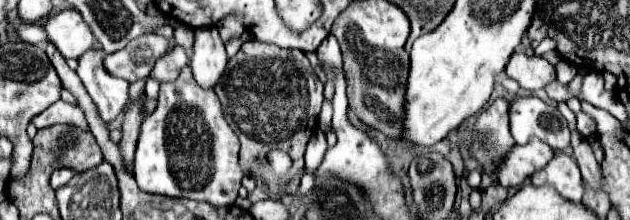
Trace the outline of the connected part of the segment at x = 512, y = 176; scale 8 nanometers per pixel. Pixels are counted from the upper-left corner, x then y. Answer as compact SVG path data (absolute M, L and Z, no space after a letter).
M530 139L526 145L514 145L506 157L498 163L496 175L502 187L518 187L534 171L544 167L552 159L554 149L542 143L540 139Z

